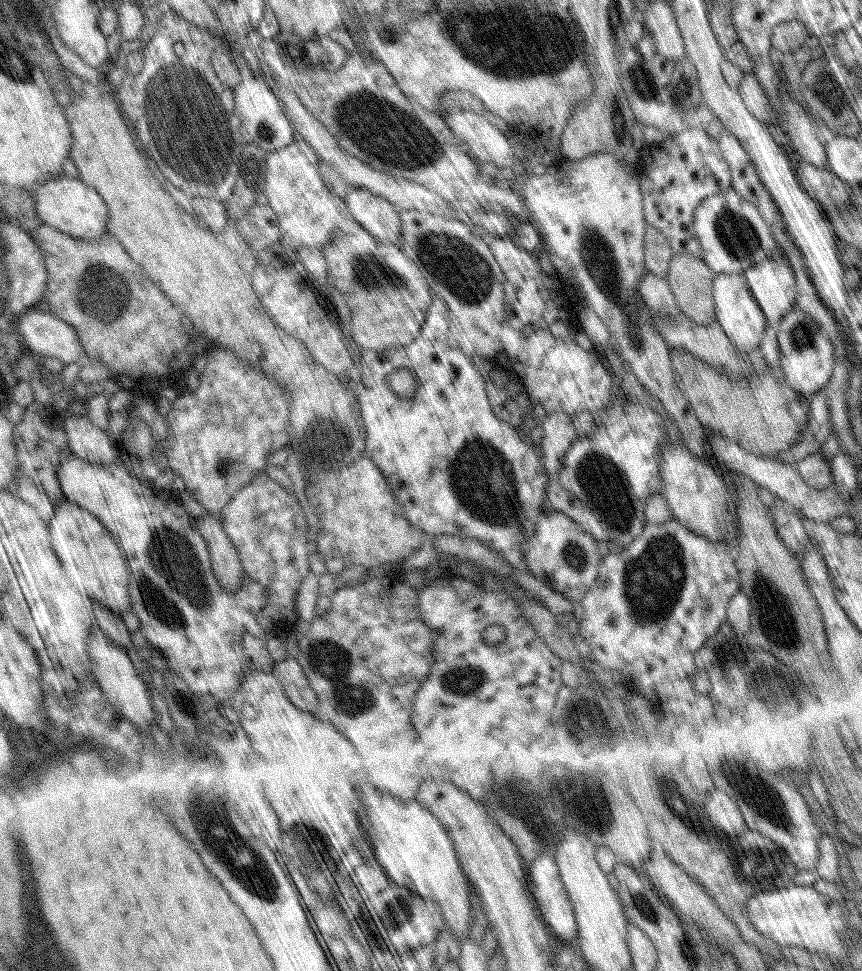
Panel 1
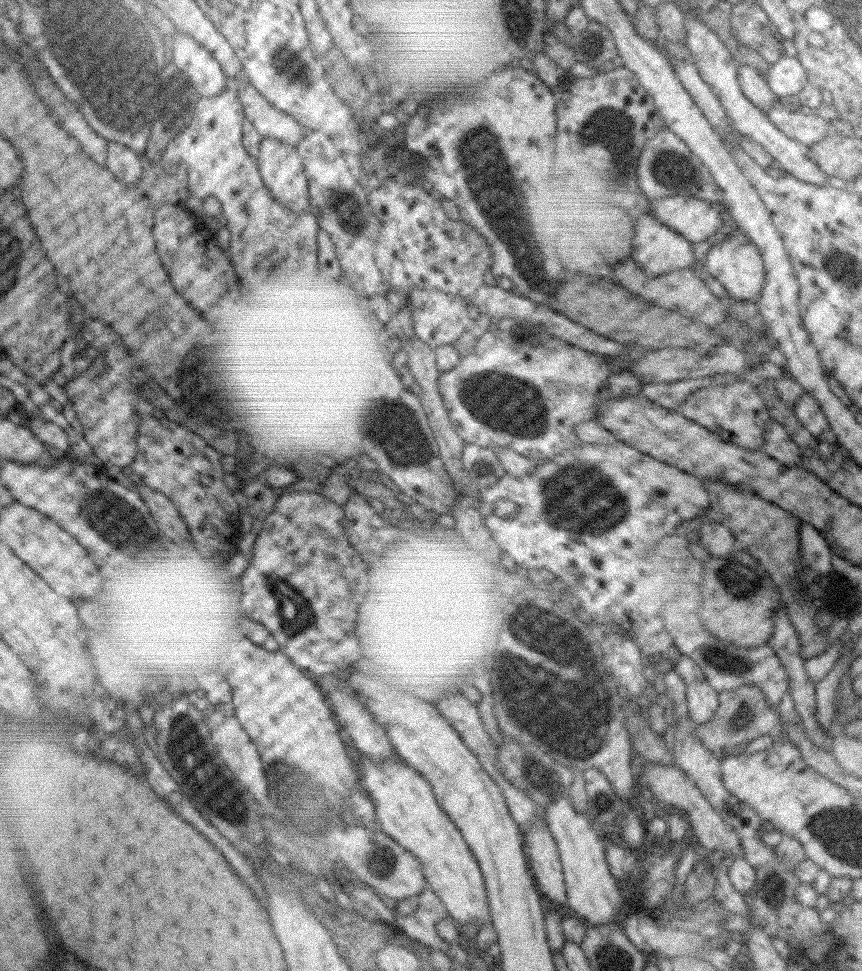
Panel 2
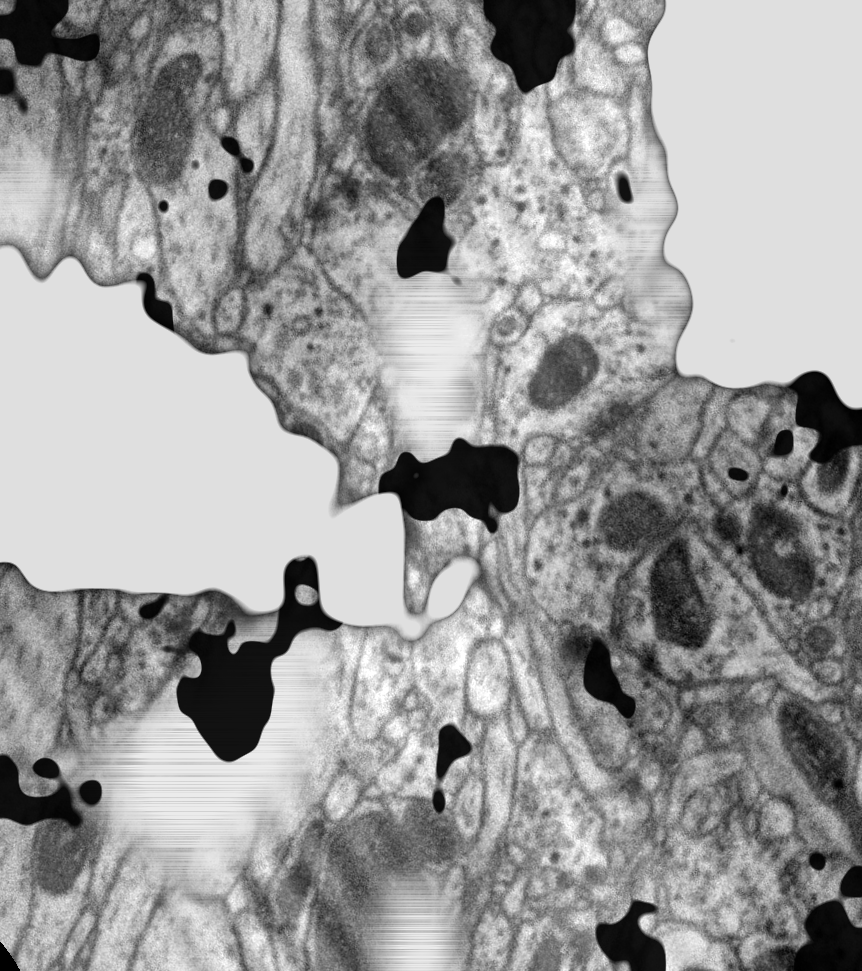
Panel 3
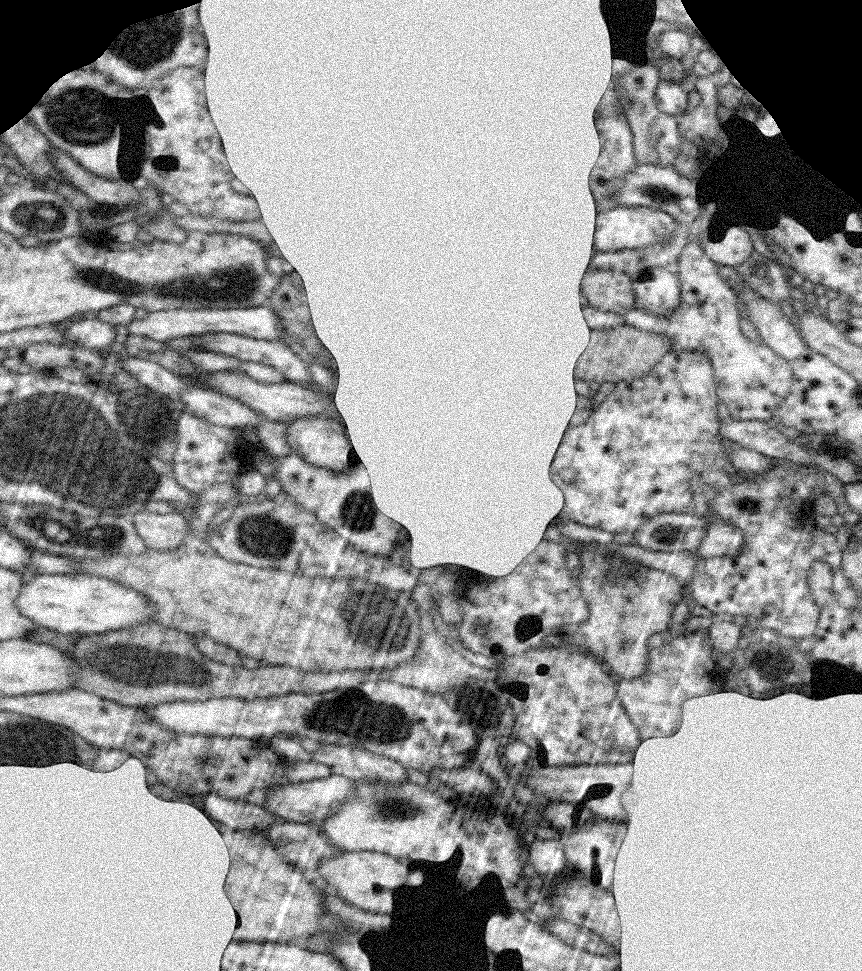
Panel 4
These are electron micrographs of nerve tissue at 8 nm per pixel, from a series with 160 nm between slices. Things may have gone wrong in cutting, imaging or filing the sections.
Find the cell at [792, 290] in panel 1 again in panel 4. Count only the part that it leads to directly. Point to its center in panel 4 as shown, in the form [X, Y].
[620, 229]

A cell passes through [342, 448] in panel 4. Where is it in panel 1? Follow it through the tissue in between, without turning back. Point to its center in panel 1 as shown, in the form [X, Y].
[375, 216]

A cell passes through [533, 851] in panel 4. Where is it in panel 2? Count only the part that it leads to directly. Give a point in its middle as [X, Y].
[217, 690]

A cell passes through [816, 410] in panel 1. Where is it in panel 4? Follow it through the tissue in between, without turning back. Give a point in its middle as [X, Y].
[633, 458]

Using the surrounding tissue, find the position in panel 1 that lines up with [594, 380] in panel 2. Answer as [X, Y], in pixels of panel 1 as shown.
[681, 466]

